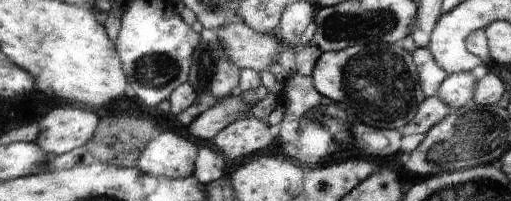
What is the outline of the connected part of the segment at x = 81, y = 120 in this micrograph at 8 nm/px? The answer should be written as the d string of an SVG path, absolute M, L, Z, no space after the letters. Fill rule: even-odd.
M56 108L40 124L39 146L50 156L63 156L90 145L98 134L100 116L84 108Z

